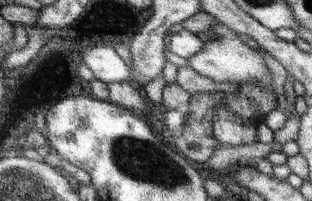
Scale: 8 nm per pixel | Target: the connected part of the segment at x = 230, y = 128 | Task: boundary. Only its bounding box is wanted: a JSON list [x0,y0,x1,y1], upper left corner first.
[213,108,258,146]

